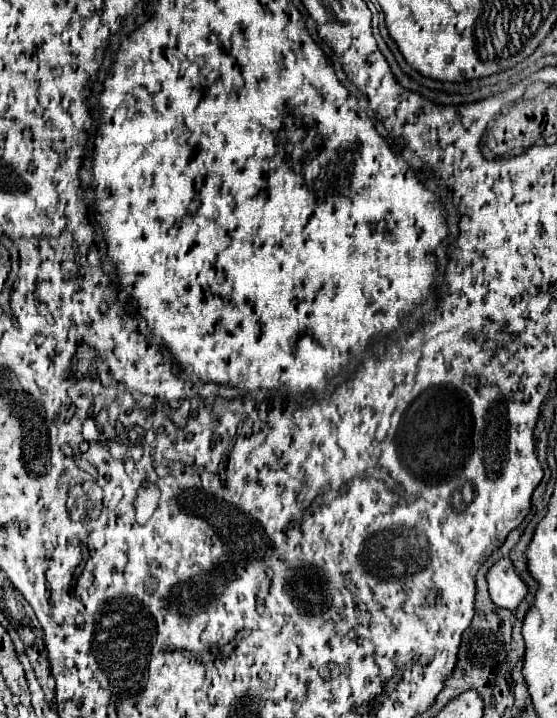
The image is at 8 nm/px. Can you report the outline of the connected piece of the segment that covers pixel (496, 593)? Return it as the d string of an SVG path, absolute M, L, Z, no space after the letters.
M500 558L488 570L486 580L488 580L490 598L500 608L514 610L524 600L524 596L528 594L528 586L516 574L510 558Z

